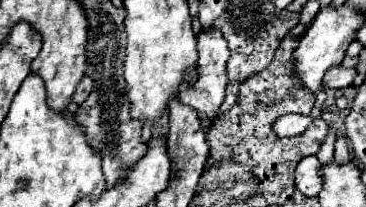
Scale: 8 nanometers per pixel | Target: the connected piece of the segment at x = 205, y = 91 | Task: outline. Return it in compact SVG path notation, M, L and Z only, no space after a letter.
M206 28L198 34L198 62L196 62L196 82L190 86L190 84L182 84L180 88L180 102L182 104L188 104L192 106L200 120L204 124L210 124L210 120L218 114L218 108L224 100L224 90L226 90L226 84L228 84L228 76L226 76L226 62L230 58L230 50L228 50L228 42L226 38L222 36L222 32L214 30L214 28Z

